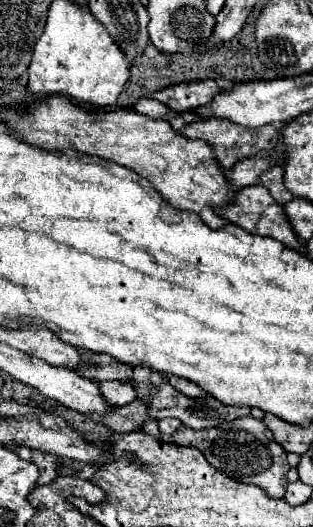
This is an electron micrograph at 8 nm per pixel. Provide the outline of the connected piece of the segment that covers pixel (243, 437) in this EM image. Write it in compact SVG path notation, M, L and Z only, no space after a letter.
M241 418L227 422L217 428L207 428L207 430L193 430L189 426L179 426L175 434L171 434L171 440L175 444L185 444L201 450L201 454L207 458L207 462L221 472L225 472L231 480L241 482L241 484L255 484L267 492L271 498L283 498L285 488L287 488L287 472L289 472L289 462L287 462L287 452L273 442L273 438L267 434L267 428L263 422L251 424L251 418Z

